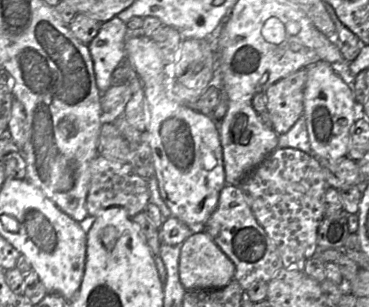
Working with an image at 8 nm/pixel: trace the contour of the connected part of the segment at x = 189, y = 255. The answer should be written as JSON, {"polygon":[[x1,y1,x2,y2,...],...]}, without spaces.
{"polygon":[[191,228,192,233,182,243,179,254,179,278,186,290,216,289,234,279,235,265,202,228]]}

